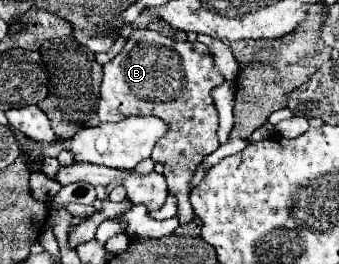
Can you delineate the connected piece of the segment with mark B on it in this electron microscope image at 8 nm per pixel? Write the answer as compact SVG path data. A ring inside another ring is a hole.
M134 28L122 52L104 64L104 80L100 88L102 100L98 106L98 118L102 122L120 122L126 116L158 116L174 124L154 146L152 158L166 164L164 176L170 192L178 196L180 224L194 218L188 194L196 166L206 154L220 146L216 138L218 112L210 90L222 80L224 78L216 72L216 68L210 66L210 52L204 44L172 42L160 32L152 32L148 28Z

